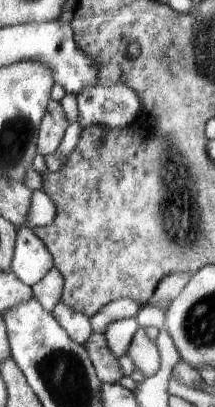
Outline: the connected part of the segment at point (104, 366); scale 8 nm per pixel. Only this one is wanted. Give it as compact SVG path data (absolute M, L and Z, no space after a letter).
M93 333L85 347L103 384L117 384L126 377L103 334Z

